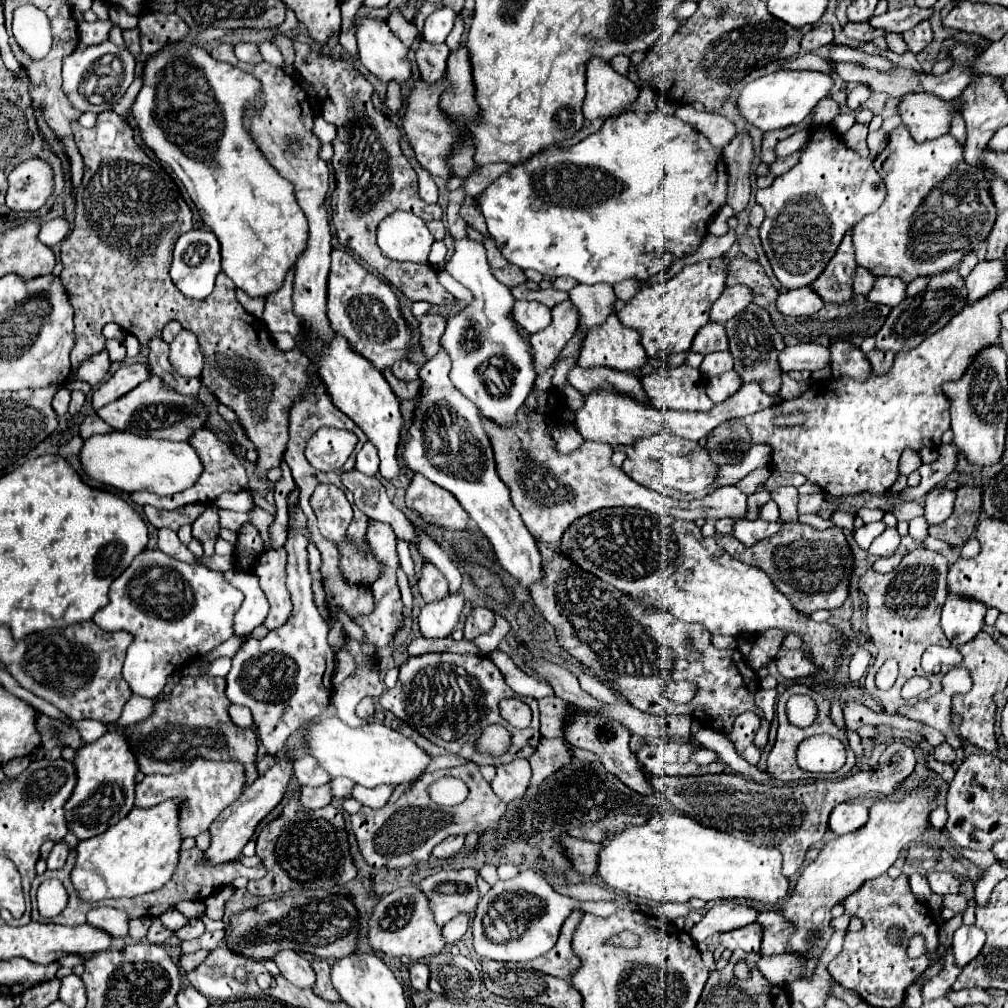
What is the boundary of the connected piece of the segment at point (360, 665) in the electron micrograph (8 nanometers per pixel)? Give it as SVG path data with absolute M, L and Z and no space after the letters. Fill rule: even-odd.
M353 637L345 639L345 651L349 651L353 655L353 659L357 661L357 669L353 671L353 675L349 675L343 685L339 685L333 693L333 703L337 709L337 717L341 721L345 721L351 727L359 727L367 721L359 719L355 715L355 707L363 697L379 697L385 691L385 685L379 677L379 671L369 667L365 663L365 653L361 651L361 643Z

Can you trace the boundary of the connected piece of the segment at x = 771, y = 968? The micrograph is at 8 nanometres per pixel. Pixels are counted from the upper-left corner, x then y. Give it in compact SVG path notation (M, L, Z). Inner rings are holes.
M771 955L771 957L761 957L757 961L757 969L761 971L761 975L765 979L769 979L769 983L777 983L777 985L785 985L797 979L797 975L803 973L803 961L795 955Z

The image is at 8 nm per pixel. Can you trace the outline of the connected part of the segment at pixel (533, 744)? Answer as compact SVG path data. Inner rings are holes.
M427 653L419 657L409 657L399 669L397 685L393 689L387 689L381 695L379 703L381 707L389 709L395 717L405 721L409 727L413 727L417 733L421 733L425 739L435 743L437 747L461 757L469 757L471 761L477 761L477 763L487 763L497 767L497 765L511 763L513 759L519 759L519 757L527 759L531 757L531 753L537 749L541 741L537 701L533 697L525 697L509 689L503 681L501 671L485 655L479 657L479 655L467 655L467 653L465 655ZM507 697L521 699L523 703L531 707L533 721L527 729L515 729L499 715L499 701ZM495 723L503 725L511 733L511 745L499 757L489 753L487 757L483 757L475 749L477 737L487 725L495 725Z

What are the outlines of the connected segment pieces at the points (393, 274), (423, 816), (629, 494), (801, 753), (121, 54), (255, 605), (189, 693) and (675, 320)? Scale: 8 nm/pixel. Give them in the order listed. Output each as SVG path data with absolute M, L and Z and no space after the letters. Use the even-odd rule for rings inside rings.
M295 41L295 69L309 85L317 85L315 91L321 99L321 117L337 127L337 137L331 141L335 155L331 159L335 167L337 187L331 195L333 225L339 243L359 255L377 275L397 287L411 301L427 301L433 305L449 305L455 297L443 289L437 281L433 267L417 263L401 263L385 257L377 247L377 225L393 211L409 211L415 215L443 215L443 209L435 203L425 203L417 193L417 173L409 159L401 151L401 133L395 123L375 109L371 95L373 85L355 69L349 59L321 55L309 45Z
M469 763L463 767L441 769L435 773L425 773L423 779L407 787L403 795L395 803L387 803L383 809L361 807L355 815L351 815L351 829L357 837L357 845L361 855L371 867L407 867L419 861L427 861L433 847L441 843L449 835L467 835L471 831L483 833L497 825L497 821L505 815L505 803L493 793L491 785L481 777L477 763ZM439 777L457 777L469 787L469 797L455 807L441 807L429 799L427 787Z
M523 409L517 413L517 417L519 417L517 427L513 425L509 429L497 427L493 421L489 421L485 417L483 417L483 423L485 423L485 429L487 429L491 441L493 441L493 451L495 451L495 459L497 459L497 473L501 475L503 483L509 485L511 501L513 501L515 509L521 513L529 533L533 533L537 543L545 541L545 543L555 545L561 539L561 533L575 519L579 519L581 515L587 515L591 511L603 509L603 507L639 507L639 509L645 509L651 513L663 513L665 511L665 497L663 495L635 483L619 467L615 467L611 463L613 449L609 445L589 441L589 443L583 443L583 447L577 449L575 453L561 455L555 451L555 443L549 437L549 431L551 431L551 419L549 417L545 417L545 415L541 417L539 413L527 417Z
M815 735L797 749L799 767L813 773L833 773L845 765L845 745L833 735Z
M109 41L101 43L101 45L93 45L93 47L85 47L83 51L73 51L71 55L67 55L67 59L63 61L63 71L61 71L61 79L63 79L63 93L67 95L67 99L71 101L73 107L81 109L81 111L93 111L93 113L101 113L111 109L113 99L101 103L101 105L93 105L87 101L85 95L79 93L79 85L85 79L87 71L99 63L105 55L117 57L123 65L123 73L121 73L121 91L119 97L125 93L125 89L129 87L129 83L133 81L133 71L135 71L135 59L129 53L129 49L125 47L117 47Z
M227 571L225 577L231 585L239 587L245 593L245 601L233 619L233 635L249 637L253 629L265 621L269 613L269 603L265 599L265 593L259 587L257 575Z
M183 677L167 701L155 703L155 713L131 727L107 725L107 731L121 731L127 735L127 743L137 759L139 771L145 775L171 775L189 765L197 755L211 761L239 761L247 769L247 785L259 775L255 767L257 735L251 729L235 727L227 713L229 699L225 695L223 677Z
M711 259L687 265L673 279L641 287L637 295L617 311L619 323L639 331L641 345L651 359L665 361L671 353L683 353L691 347L695 333L709 323L709 307L723 293L727 279L725 259Z

